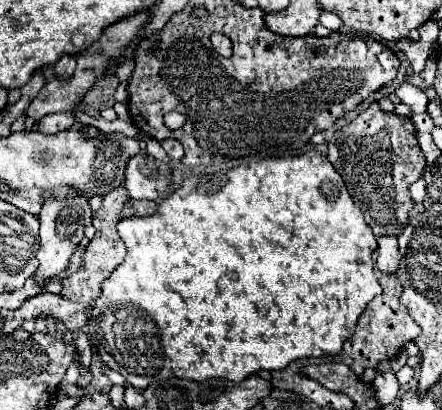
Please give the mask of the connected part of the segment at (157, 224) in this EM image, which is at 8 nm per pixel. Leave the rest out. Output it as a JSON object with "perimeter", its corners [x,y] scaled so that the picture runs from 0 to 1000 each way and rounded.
{"perimeter":[[[699,371],[663,385],[600,385],[575,393],[568,402],[545,400],[509,420],[495,439],[437,429],[419,439],[400,468],[369,488],[346,527],[283,532],[265,546],[265,561],[287,600],[287,629],[256,663],[256,673],[233,688],[233,717],[210,746],[210,776],[197,795],[197,820],[210,844],[219,844],[229,878],[278,912],[283,927],[310,951],[328,951],[351,927],[378,922],[414,922],[441,932],[509,922],[523,932],[545,932],[554,927],[554,917],[572,917],[590,902],[640,902],[654,883],[676,873],[767,863],[776,834],[803,810],[808,780],[830,741],[862,717],[862,698],[839,634],[839,620],[853,605],[853,580],[826,546],[817,512],[794,488],[753,400],[735,376],[722,371]]]}

